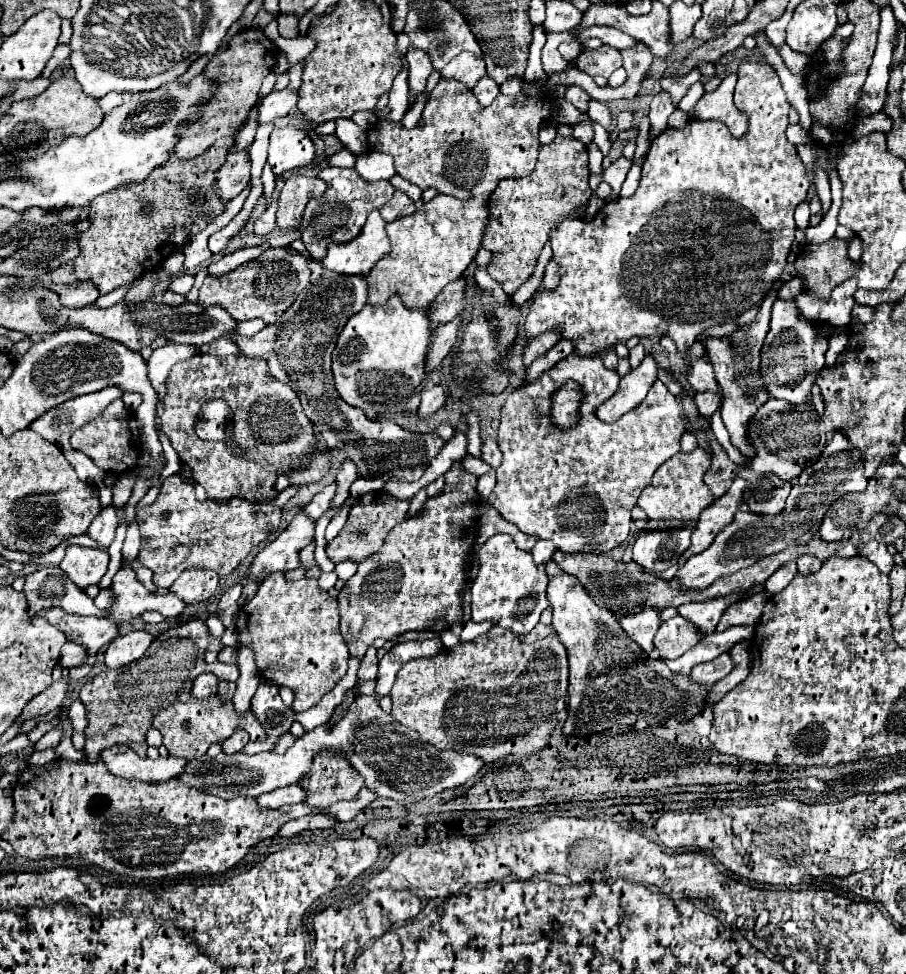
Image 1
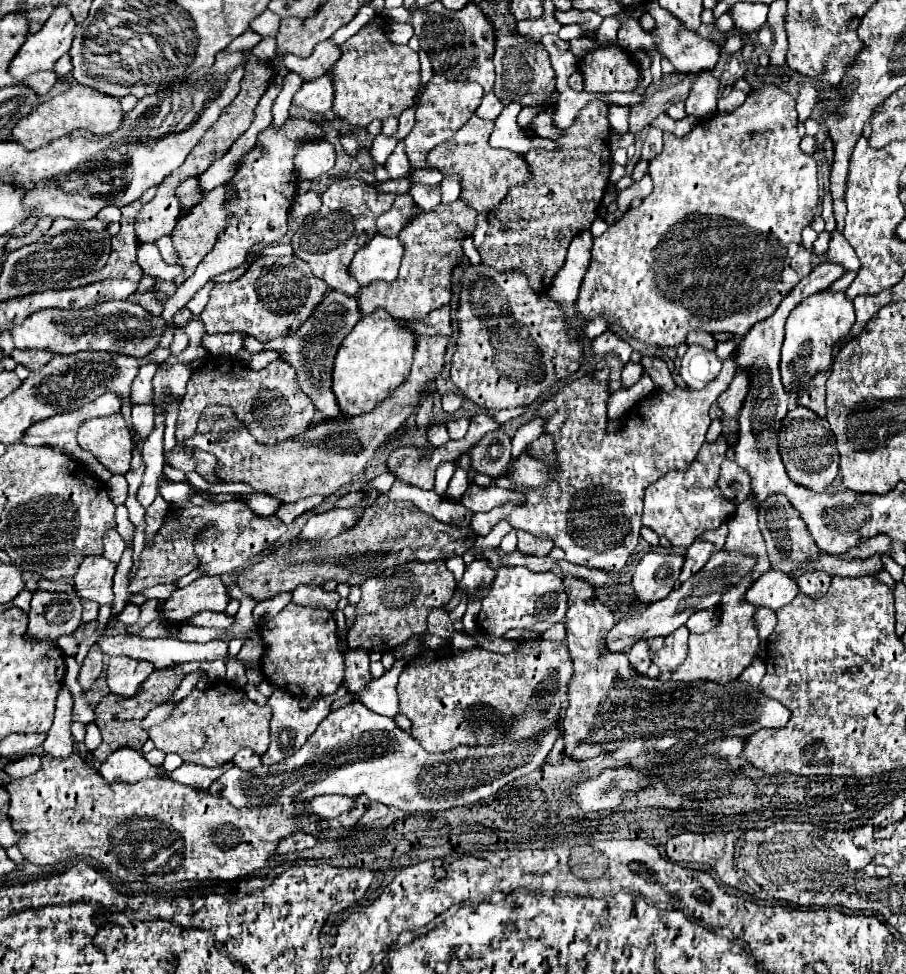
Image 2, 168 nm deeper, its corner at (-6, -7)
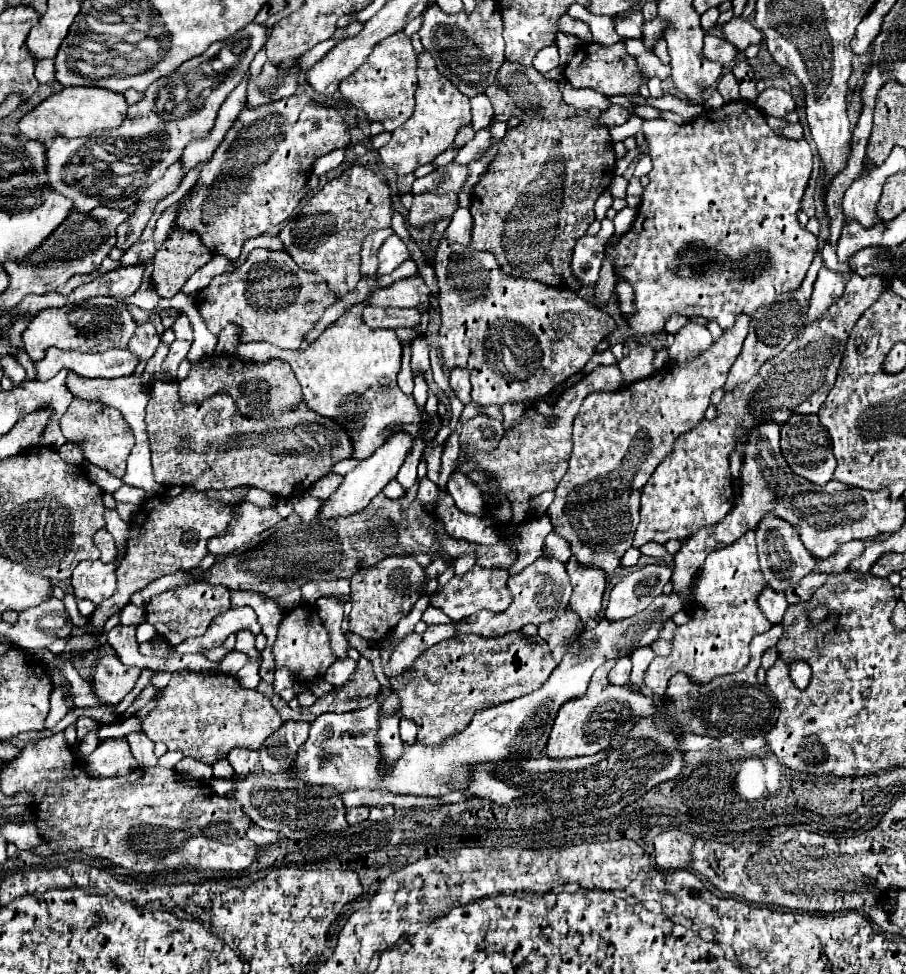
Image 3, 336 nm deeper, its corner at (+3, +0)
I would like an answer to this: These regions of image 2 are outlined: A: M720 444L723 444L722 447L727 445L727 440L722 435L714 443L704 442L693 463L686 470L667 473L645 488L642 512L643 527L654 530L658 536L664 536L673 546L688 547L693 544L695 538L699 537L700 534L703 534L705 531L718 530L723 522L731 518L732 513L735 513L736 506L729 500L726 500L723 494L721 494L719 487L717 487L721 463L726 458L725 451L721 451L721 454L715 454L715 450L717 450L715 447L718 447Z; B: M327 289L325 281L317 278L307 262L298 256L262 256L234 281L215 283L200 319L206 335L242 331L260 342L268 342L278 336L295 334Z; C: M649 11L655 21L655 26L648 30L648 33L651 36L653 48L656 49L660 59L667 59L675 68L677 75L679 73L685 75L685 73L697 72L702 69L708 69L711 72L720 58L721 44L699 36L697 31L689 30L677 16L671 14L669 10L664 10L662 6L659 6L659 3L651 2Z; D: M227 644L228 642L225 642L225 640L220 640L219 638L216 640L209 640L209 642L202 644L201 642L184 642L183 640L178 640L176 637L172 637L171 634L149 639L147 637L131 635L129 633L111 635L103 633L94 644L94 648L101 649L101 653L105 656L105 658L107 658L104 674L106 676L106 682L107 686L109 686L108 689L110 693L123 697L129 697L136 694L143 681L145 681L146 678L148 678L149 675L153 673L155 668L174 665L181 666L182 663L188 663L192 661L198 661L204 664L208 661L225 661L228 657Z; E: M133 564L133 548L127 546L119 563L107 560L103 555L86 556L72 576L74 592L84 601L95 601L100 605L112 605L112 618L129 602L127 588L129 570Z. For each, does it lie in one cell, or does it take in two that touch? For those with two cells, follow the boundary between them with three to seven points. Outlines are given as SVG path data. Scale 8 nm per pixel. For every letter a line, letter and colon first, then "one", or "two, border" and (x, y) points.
A: one
B: one
C: one
D: two, border (107, 658), (113, 655), (127, 655), (147, 660), (155, 667)
E: two, border (117, 563), (113, 577), (112, 604)

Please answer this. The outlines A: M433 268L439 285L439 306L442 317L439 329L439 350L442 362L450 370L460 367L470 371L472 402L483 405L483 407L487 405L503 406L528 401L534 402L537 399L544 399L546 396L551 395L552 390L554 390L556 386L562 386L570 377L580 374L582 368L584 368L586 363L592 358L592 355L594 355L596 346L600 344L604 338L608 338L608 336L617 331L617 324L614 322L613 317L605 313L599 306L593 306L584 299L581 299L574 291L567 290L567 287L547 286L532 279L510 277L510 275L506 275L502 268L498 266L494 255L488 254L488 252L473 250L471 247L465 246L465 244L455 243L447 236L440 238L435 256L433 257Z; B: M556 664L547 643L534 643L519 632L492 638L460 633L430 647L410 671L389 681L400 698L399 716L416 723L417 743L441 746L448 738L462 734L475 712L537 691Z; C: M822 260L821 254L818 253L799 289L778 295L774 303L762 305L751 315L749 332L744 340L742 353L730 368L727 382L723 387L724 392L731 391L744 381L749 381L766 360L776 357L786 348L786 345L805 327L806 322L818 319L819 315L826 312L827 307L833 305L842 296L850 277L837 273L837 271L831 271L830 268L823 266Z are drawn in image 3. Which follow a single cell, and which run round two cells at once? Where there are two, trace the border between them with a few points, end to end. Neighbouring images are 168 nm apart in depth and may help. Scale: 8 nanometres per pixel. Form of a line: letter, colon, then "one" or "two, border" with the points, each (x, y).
A: one
B: one
C: two, border (822, 265), (813, 282), (805, 315), (807, 321)

